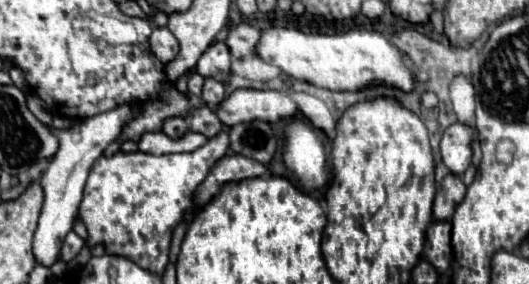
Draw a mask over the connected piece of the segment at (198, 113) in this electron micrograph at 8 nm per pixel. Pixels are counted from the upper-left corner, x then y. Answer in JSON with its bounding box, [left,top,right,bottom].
[188,106,222,138]

